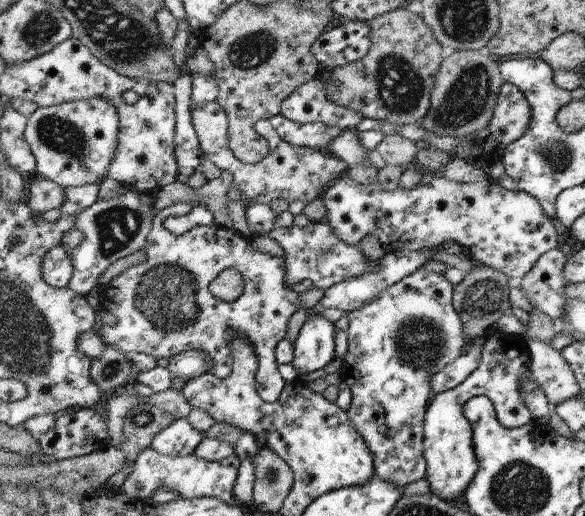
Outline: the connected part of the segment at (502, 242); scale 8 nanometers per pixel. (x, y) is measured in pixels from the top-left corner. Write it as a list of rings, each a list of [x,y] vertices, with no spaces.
[[[446,169],[444,175],[432,174],[434,178],[429,184],[419,183],[411,189],[399,186],[392,192],[386,192],[382,190],[380,182],[360,185],[351,180],[346,172],[322,190],[318,198],[328,212],[325,220],[328,221],[330,229],[340,241],[349,246],[360,246],[362,240],[368,236],[378,238],[385,253],[436,249],[446,241],[456,242],[468,256],[503,272],[511,281],[520,280],[545,252],[558,247],[558,232],[534,196],[520,190],[506,190],[491,177],[479,182],[463,183],[454,181],[449,174]]]

